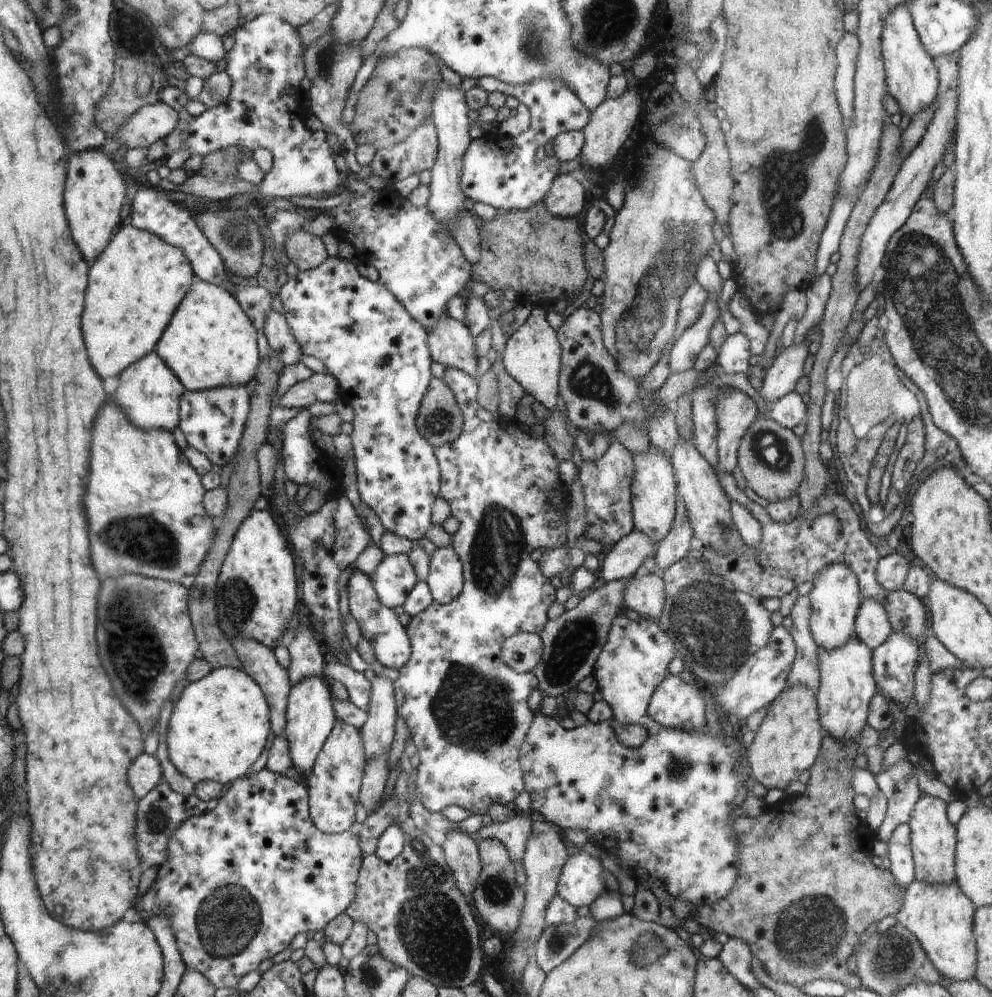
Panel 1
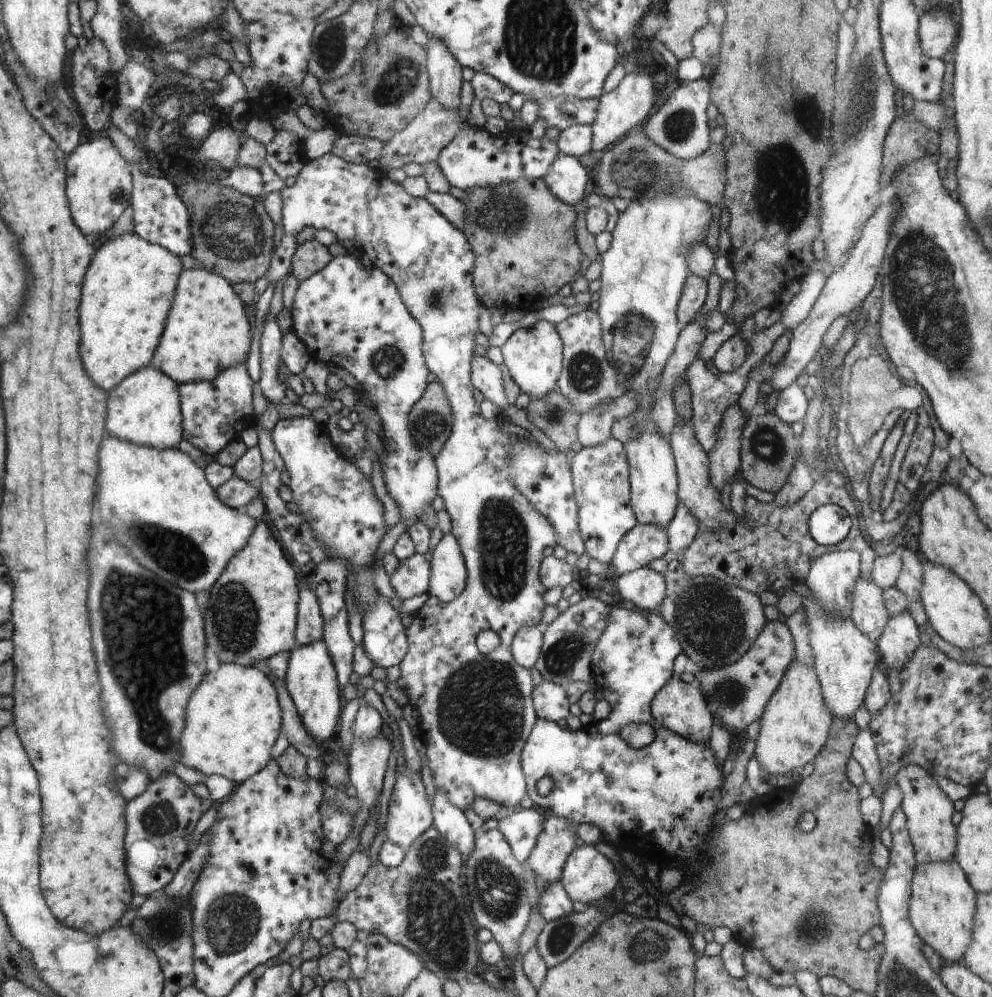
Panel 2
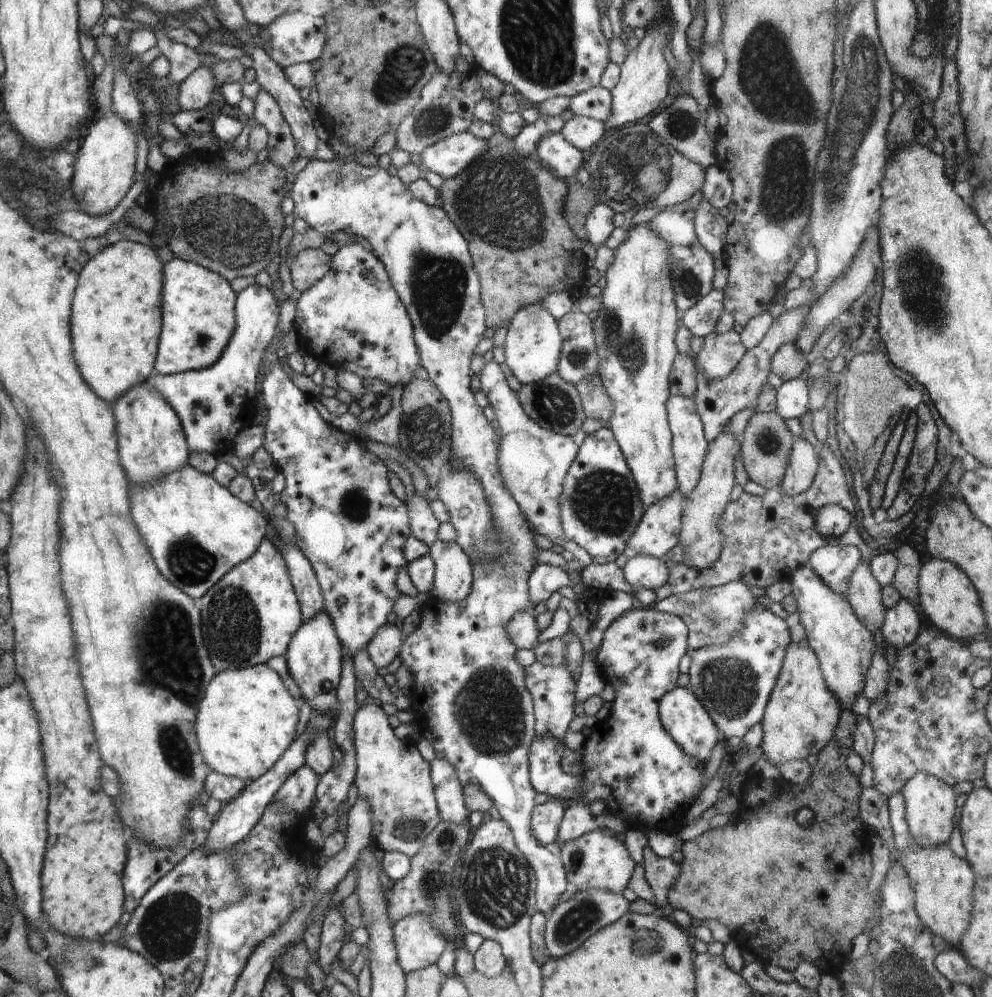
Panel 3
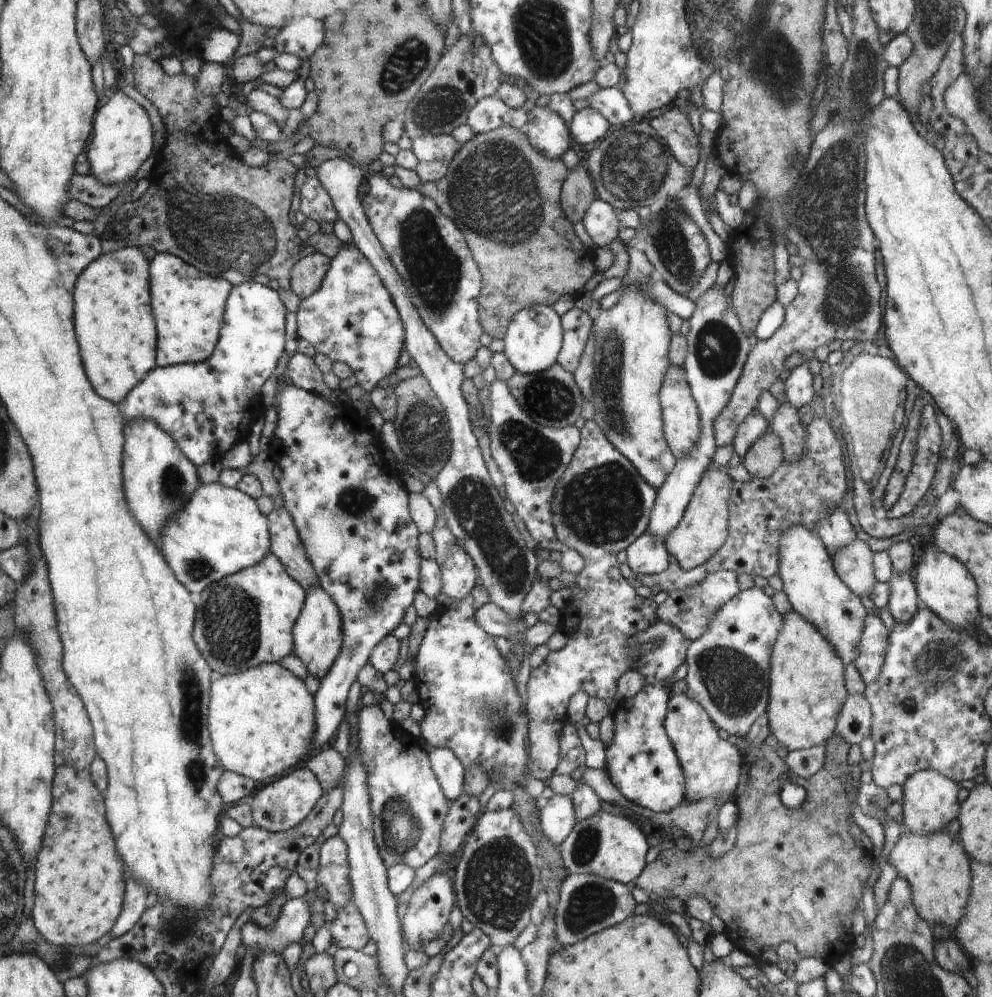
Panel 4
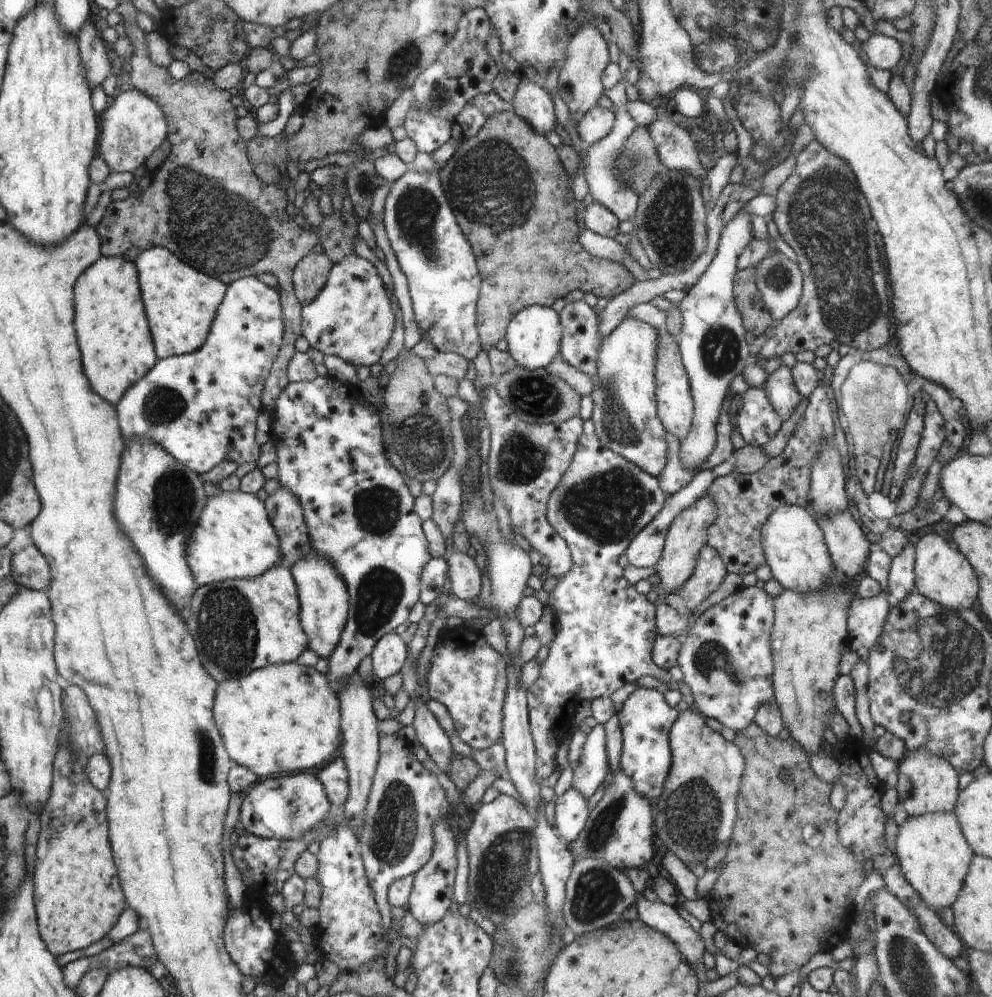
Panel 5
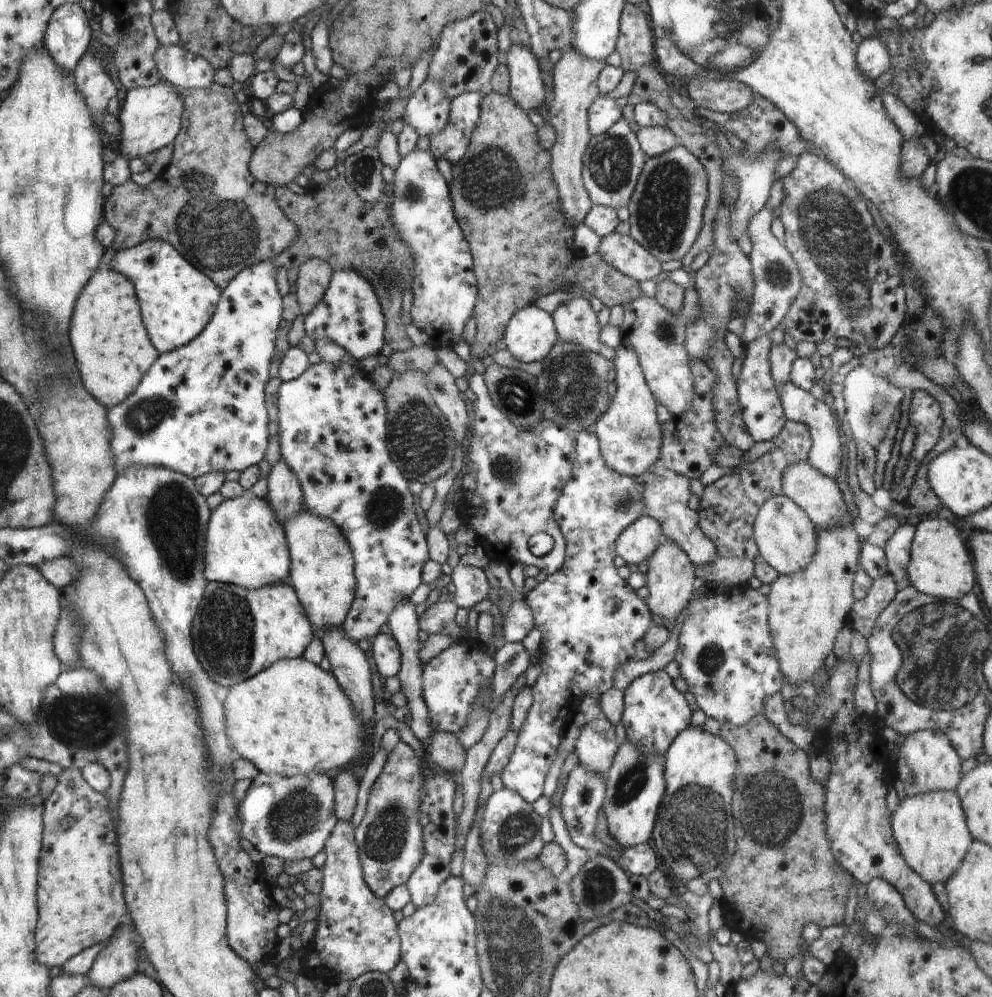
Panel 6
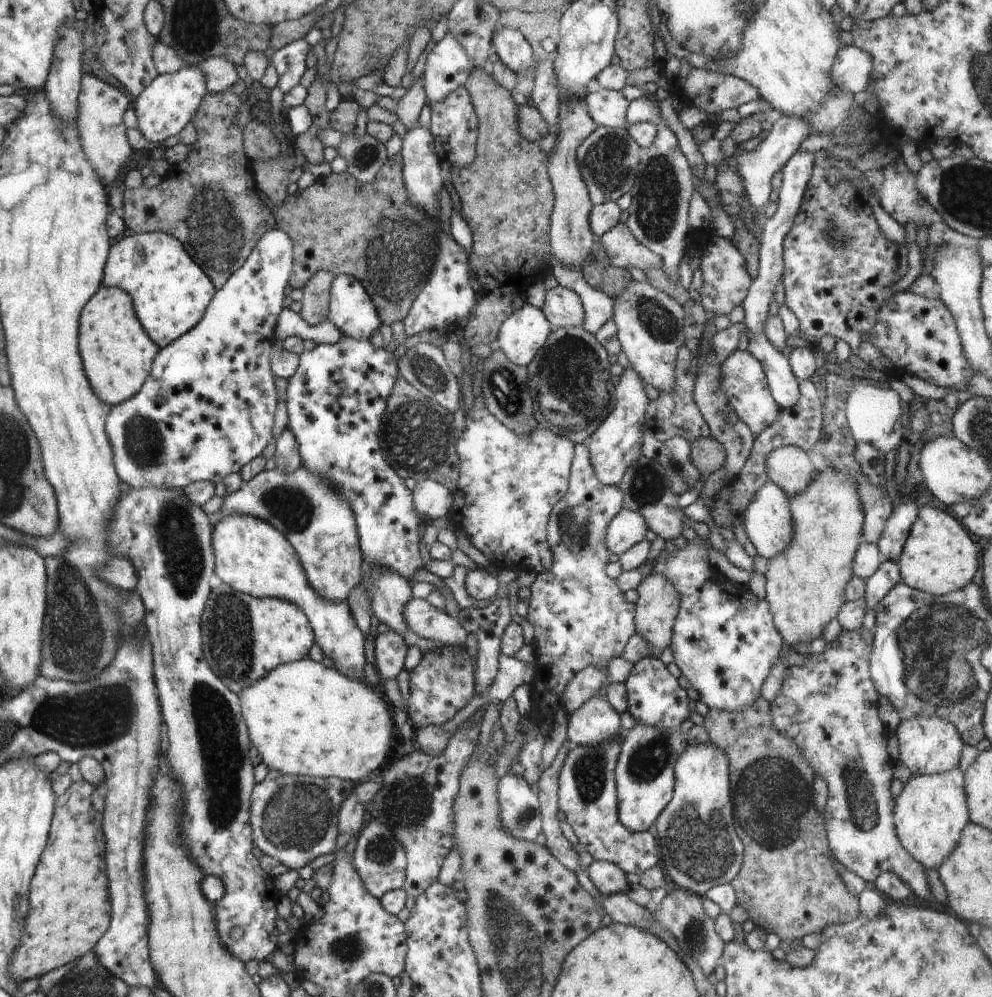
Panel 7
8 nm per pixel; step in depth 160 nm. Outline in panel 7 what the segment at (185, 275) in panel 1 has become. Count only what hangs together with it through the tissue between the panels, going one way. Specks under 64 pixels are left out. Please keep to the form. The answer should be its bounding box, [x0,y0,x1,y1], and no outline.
[78,284,160,407]

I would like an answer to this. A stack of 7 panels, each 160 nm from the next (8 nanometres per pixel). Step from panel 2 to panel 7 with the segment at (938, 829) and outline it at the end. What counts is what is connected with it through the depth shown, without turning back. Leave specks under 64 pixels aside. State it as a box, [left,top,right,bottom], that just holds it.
[895,716,964,775]

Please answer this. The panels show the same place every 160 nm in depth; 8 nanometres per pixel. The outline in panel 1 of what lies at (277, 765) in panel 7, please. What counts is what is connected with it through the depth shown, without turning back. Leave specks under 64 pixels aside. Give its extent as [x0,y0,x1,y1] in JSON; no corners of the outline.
[166,667,271,784]

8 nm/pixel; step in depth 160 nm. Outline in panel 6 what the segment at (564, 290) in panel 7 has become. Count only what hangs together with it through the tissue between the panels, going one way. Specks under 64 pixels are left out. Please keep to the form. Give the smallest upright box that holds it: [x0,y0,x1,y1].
[552,297,615,360]

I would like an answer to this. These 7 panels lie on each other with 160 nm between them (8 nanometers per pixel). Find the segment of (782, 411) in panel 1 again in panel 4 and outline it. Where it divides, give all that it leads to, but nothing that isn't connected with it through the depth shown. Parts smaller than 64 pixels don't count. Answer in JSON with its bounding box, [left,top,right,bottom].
[784,363,815,410]

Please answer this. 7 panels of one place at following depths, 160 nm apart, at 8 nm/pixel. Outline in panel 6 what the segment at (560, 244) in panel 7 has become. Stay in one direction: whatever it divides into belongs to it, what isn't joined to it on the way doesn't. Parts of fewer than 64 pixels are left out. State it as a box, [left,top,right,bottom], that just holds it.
[550,49,605,223]

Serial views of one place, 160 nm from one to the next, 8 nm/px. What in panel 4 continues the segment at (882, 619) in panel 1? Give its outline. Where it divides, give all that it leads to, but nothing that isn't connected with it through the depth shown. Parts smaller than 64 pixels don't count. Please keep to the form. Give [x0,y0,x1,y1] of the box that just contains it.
[831,538,877,606]

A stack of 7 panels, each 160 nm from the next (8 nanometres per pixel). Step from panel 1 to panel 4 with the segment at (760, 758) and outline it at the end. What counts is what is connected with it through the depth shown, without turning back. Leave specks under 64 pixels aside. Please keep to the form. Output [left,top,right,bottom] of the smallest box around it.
[767,611,847,751]

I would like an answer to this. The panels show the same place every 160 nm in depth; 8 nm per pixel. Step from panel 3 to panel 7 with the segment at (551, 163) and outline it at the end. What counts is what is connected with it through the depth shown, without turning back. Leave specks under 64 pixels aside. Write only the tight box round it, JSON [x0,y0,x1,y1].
[495,28,534,76]

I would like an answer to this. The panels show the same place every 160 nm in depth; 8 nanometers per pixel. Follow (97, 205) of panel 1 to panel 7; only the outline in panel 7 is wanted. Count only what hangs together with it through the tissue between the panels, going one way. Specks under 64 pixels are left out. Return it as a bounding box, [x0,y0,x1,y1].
[134,66,207,142]

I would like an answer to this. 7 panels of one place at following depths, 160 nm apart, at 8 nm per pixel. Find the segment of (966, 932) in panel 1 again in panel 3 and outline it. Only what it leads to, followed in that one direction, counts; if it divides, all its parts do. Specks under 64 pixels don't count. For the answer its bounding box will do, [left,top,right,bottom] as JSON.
[891,842,975,948]

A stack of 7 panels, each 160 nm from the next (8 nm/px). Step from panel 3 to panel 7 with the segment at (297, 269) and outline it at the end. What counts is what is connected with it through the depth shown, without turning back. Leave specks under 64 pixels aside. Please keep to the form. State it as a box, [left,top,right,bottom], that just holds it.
[299,270,335,326]

